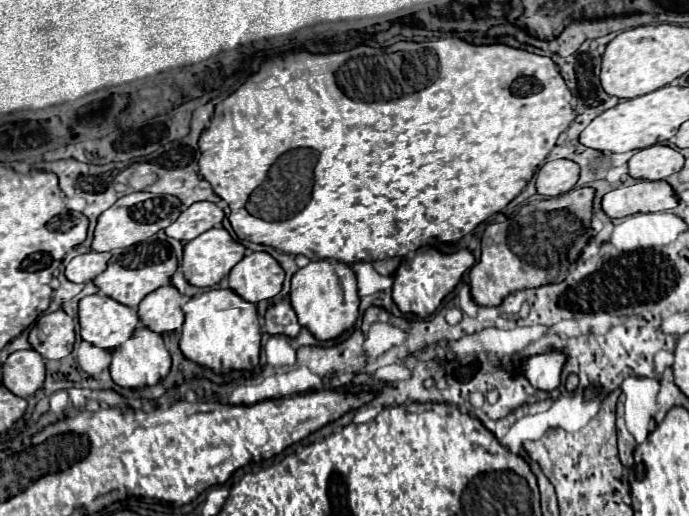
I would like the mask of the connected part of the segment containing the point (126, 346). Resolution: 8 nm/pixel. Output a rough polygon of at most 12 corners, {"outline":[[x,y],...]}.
{"outline":[[138,325],[114,351],[112,381],[156,385],[170,371],[162,337]]}

